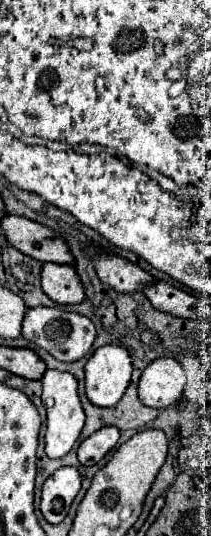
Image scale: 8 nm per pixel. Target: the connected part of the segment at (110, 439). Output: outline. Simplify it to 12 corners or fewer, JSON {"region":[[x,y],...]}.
{"region":[[102,427],[78,447],[82,465],[98,463],[116,443],[118,429]]}

